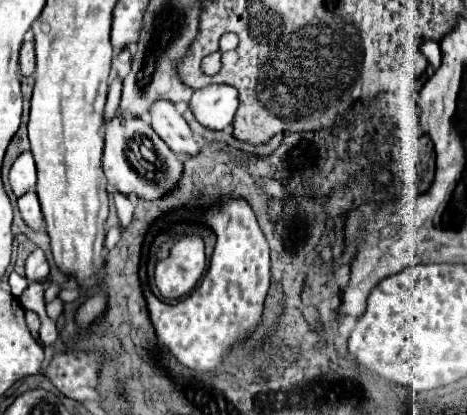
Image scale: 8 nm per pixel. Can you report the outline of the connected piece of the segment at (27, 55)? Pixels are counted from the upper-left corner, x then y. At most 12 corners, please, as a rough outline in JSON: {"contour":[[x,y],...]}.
{"contour":[[23,42],[19,66],[23,76],[35,72],[35,44]]}

